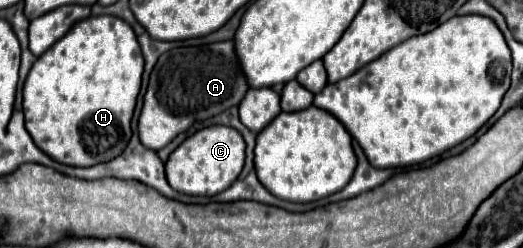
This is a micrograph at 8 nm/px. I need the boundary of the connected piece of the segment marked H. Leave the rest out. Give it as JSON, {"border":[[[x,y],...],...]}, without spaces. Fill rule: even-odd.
{"border":[[[90,16],[82,22],[78,22],[64,38],[60,38],[50,50],[46,50],[42,56],[38,56],[38,60],[32,66],[32,72],[28,74],[26,82],[24,82],[24,118],[26,118],[26,130],[30,132],[34,144],[48,154],[52,160],[60,162],[60,164],[68,164],[68,166],[96,166],[102,162],[110,162],[116,156],[120,156],[126,148],[126,144],[130,142],[132,136],[132,128],[130,128],[130,120],[136,108],[136,98],[140,92],[140,82],[142,82],[142,70],[144,70],[144,58],[136,40],[134,30],[122,22],[116,16]]]}

